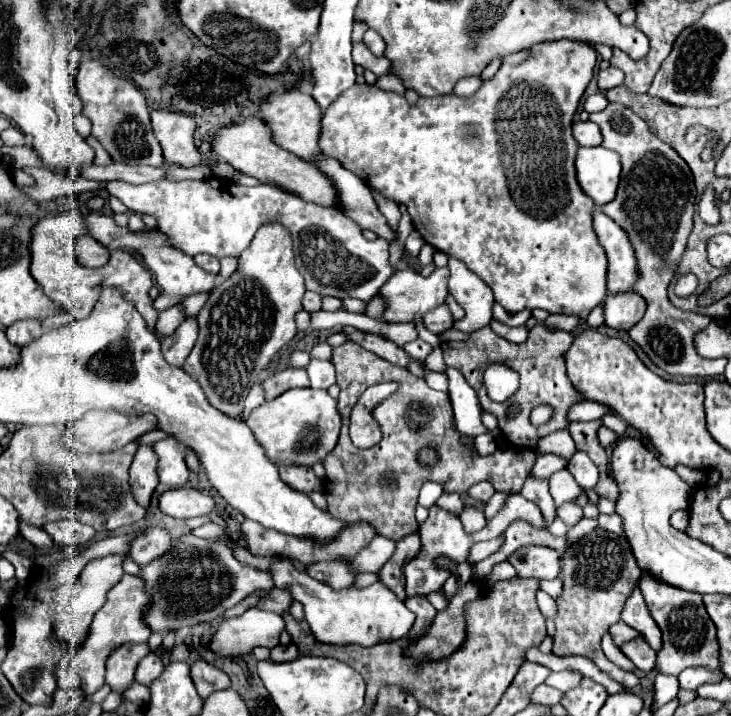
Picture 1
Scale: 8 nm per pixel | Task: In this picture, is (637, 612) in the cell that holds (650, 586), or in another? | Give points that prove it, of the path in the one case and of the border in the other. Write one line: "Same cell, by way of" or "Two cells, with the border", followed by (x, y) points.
Two cells, with the border (638, 585), (653, 620), (655, 620), (662, 632), (663, 645), (657, 653)

